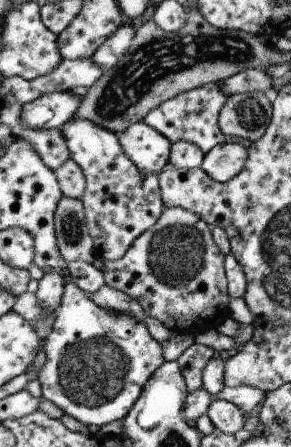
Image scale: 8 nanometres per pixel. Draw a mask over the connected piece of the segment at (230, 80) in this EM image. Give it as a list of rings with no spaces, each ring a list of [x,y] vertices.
[[[246,69],[215,83],[226,96],[231,94],[265,92],[271,88],[269,76],[260,69]]]

